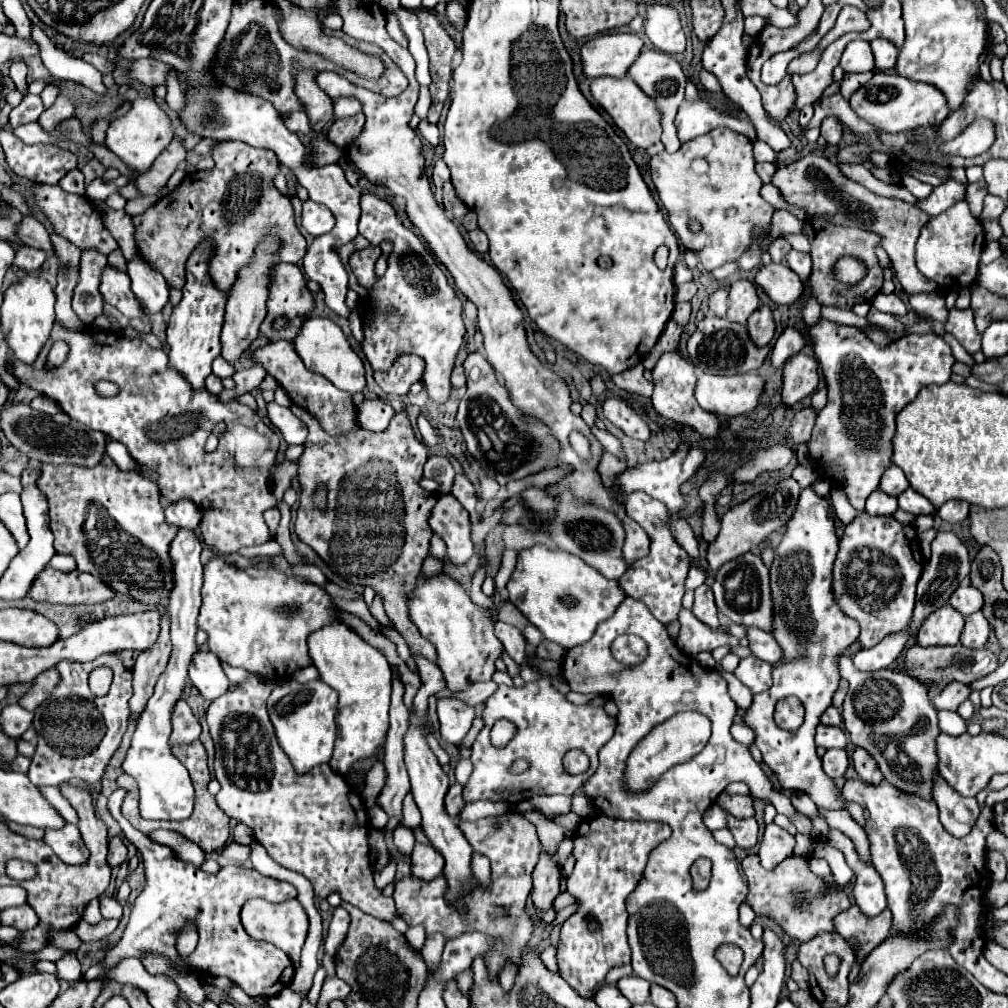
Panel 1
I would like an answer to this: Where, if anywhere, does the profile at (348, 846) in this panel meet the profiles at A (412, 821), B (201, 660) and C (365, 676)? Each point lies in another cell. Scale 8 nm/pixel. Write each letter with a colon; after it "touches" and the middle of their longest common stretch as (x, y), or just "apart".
A: apart
B: touches (221, 695)
C: touches (335, 771)

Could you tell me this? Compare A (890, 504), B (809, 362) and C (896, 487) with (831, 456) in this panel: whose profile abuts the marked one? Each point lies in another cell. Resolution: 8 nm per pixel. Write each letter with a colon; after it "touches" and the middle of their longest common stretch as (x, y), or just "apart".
A: touches (868, 496)
B: touches (817, 360)
C: touches (882, 474)

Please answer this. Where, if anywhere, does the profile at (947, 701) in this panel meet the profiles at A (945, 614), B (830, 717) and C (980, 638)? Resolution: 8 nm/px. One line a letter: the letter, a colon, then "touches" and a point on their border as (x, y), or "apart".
A: apart
B: apart
C: apart

